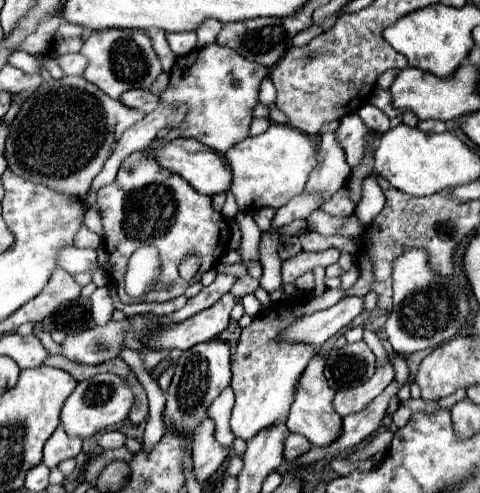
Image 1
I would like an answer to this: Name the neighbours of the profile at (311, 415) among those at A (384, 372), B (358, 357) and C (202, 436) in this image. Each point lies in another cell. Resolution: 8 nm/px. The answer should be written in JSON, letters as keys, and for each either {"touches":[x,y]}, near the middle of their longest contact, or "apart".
{"A":{"touches":[335,407]},"B":{"touches":[326,378]},"C":"apart"}

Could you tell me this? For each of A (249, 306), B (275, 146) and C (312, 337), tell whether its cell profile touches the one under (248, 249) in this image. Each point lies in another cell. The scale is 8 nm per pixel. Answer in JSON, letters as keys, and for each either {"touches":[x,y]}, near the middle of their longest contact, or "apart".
{"A":"apart","B":{"touches":[246,210]},"C":"apart"}

